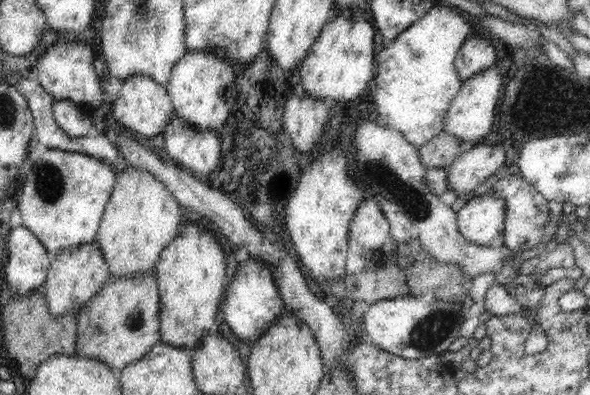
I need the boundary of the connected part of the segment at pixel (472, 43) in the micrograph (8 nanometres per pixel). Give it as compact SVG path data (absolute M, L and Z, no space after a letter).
M480 34L472 35L463 42L454 60L458 77L465 82L467 78L488 70L495 64L495 48Z

